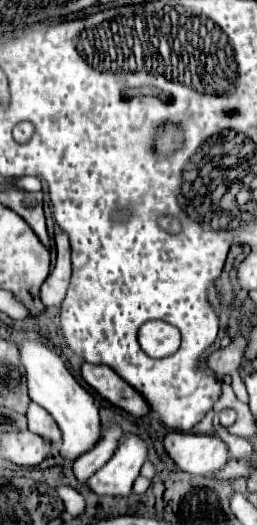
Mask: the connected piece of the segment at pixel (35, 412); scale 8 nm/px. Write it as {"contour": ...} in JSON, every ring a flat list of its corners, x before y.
{"contour":[[35,402,29,404,29,408,27,408,27,420,29,420,29,430,31,432,35,432,39,436,47,436,51,442,59,442,61,440,59,426,49,416,49,412,45,408,41,408,39,404,35,404]]}

